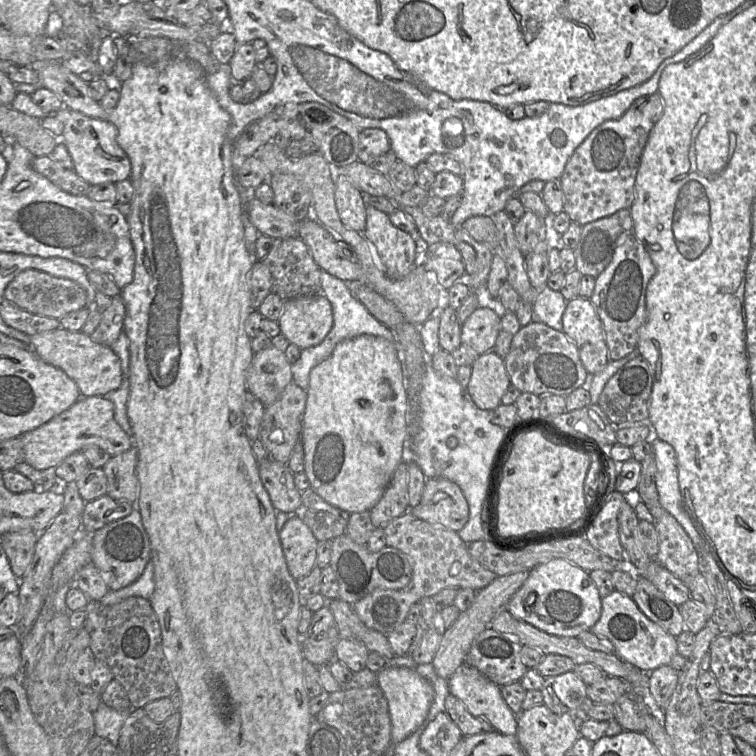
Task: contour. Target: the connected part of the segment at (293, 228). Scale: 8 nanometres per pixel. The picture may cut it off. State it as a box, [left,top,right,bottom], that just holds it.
[248,197,299,238]

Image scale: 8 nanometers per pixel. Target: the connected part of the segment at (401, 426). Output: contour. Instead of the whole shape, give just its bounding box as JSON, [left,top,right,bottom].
[301,334,408,513]

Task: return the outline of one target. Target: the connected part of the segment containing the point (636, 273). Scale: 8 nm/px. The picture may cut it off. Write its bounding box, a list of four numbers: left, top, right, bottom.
[590,233,655,360]

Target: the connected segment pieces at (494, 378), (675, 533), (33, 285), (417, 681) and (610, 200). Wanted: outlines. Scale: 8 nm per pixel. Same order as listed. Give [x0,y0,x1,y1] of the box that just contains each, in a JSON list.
[[467,350,511,411],[649,503,700,581],[4,269,87,320],[377,667,434,745],[560,93,663,226]]

